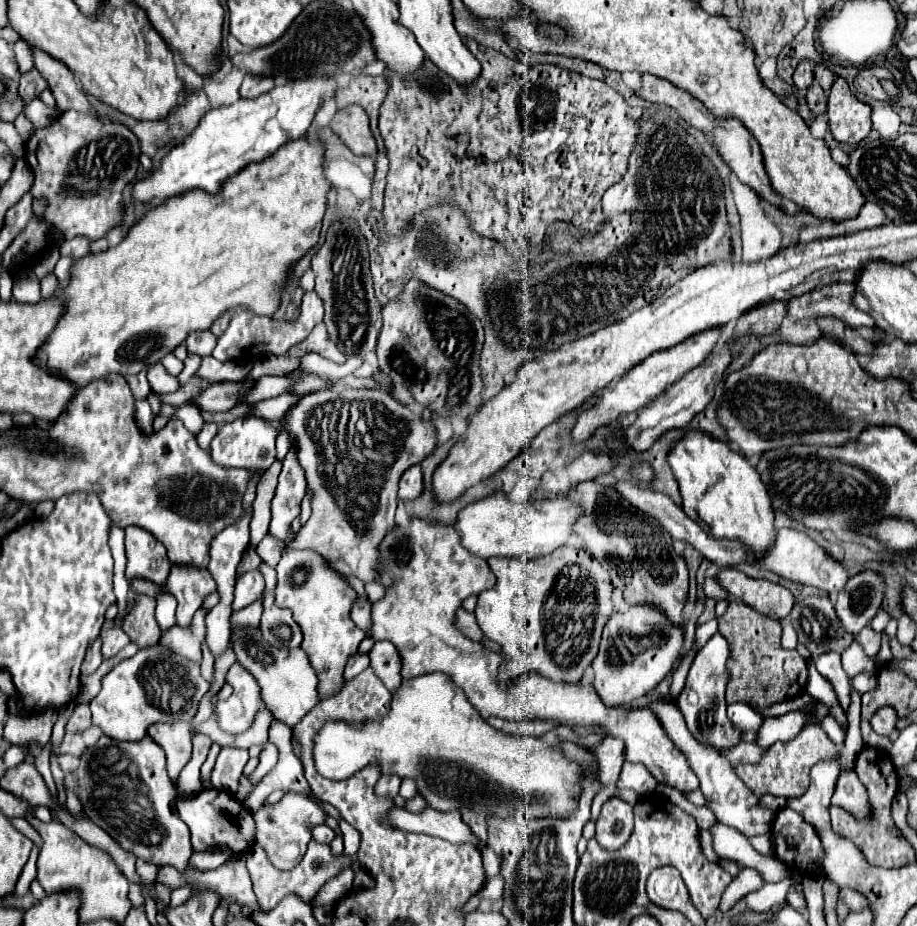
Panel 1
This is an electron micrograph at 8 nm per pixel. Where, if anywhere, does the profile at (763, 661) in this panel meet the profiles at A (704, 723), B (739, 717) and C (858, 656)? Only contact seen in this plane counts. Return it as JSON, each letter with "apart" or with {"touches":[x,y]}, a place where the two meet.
{"A":{"touches":[726,665]},"B":{"touches":[737,700]},"C":"apart"}

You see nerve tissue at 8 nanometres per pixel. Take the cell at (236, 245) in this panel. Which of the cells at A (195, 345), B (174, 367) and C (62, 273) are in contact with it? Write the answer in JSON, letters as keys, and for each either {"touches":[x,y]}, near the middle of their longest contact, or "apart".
{"A":{"touches":[194,332]},"B":{"touches":[164,355]},"C":{"touches":[70,277]}}

